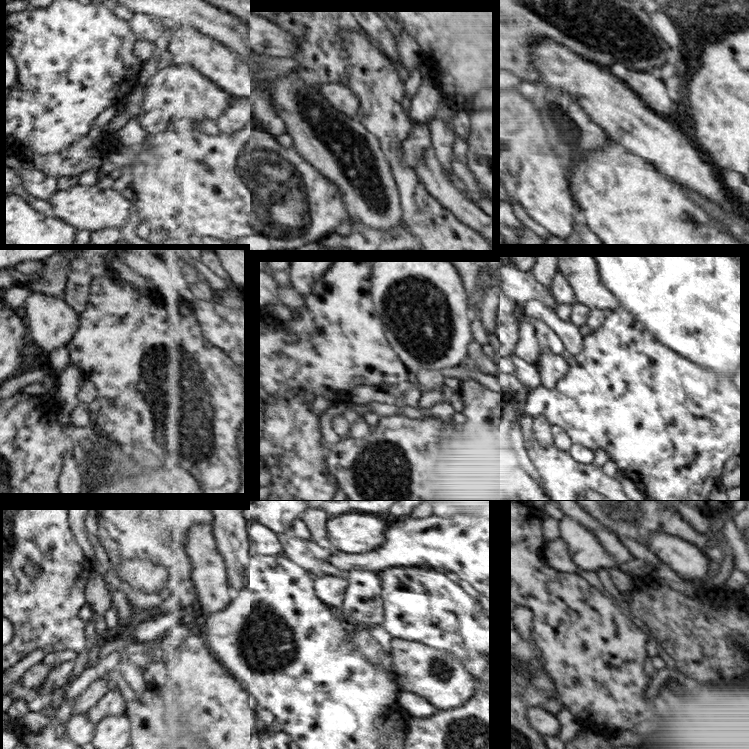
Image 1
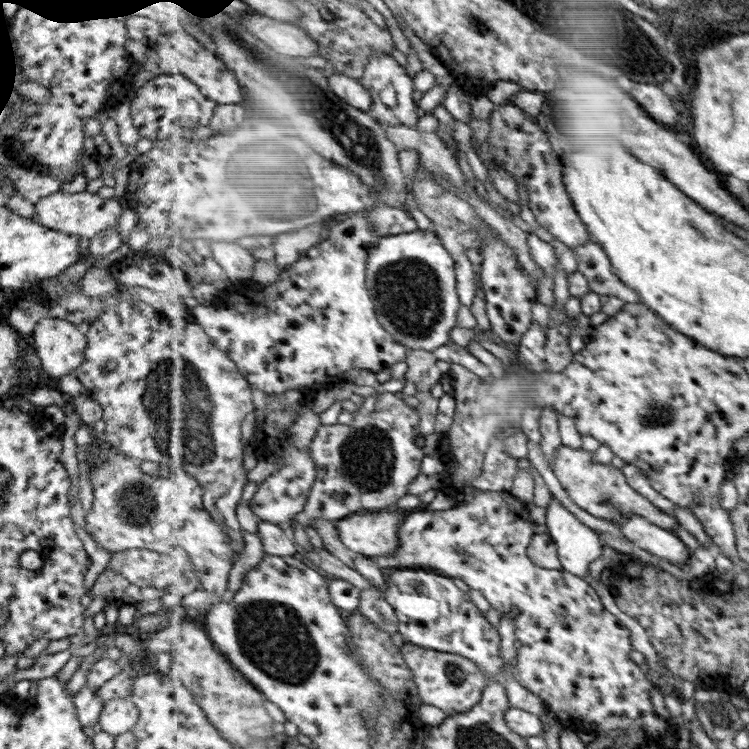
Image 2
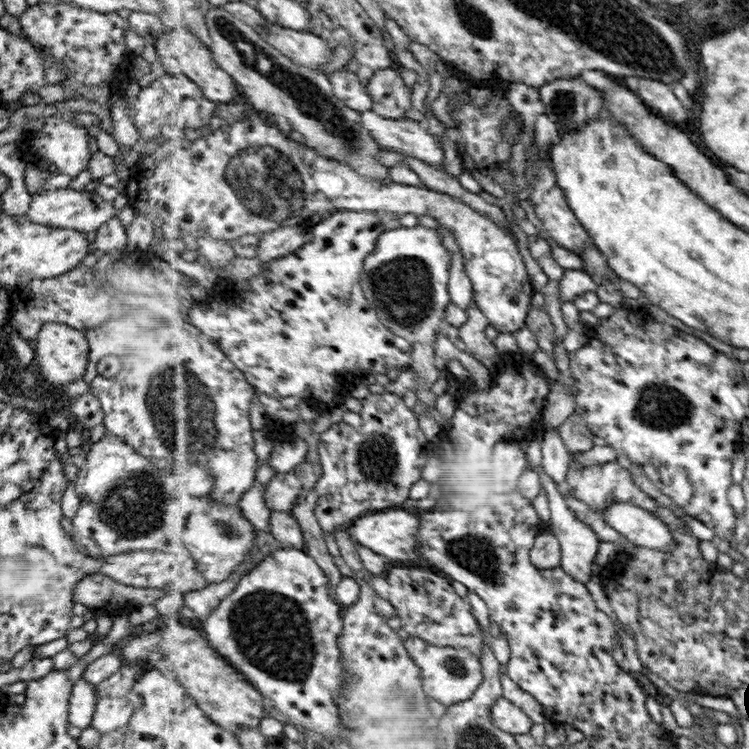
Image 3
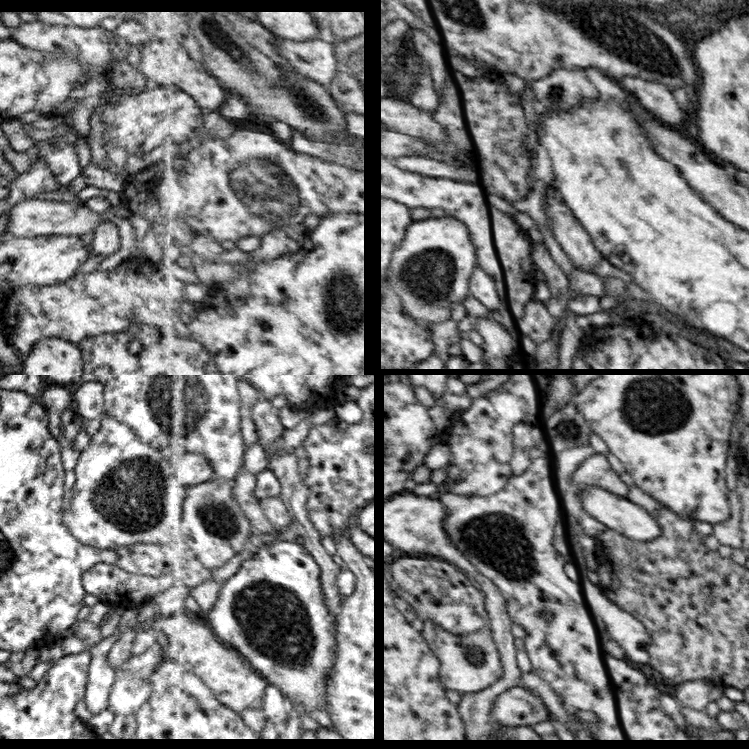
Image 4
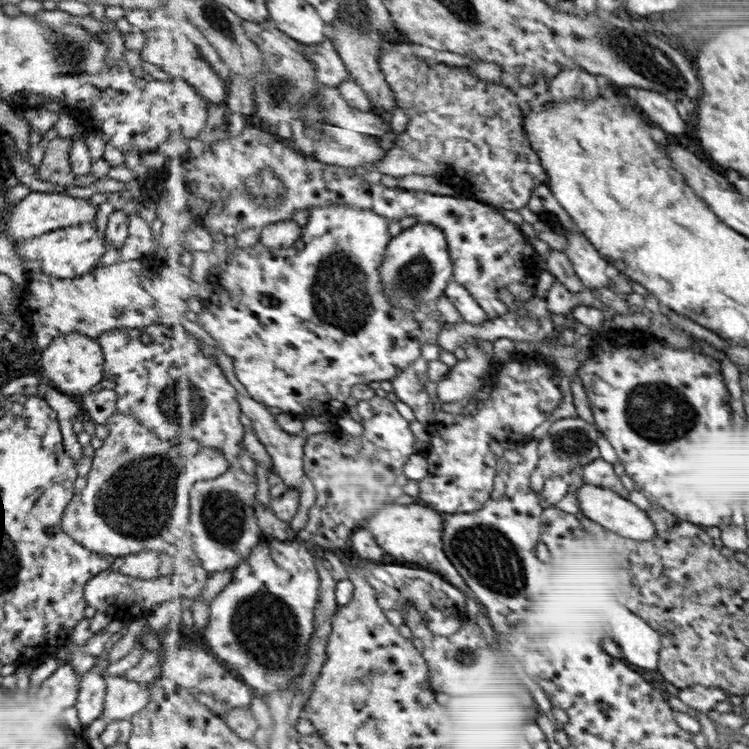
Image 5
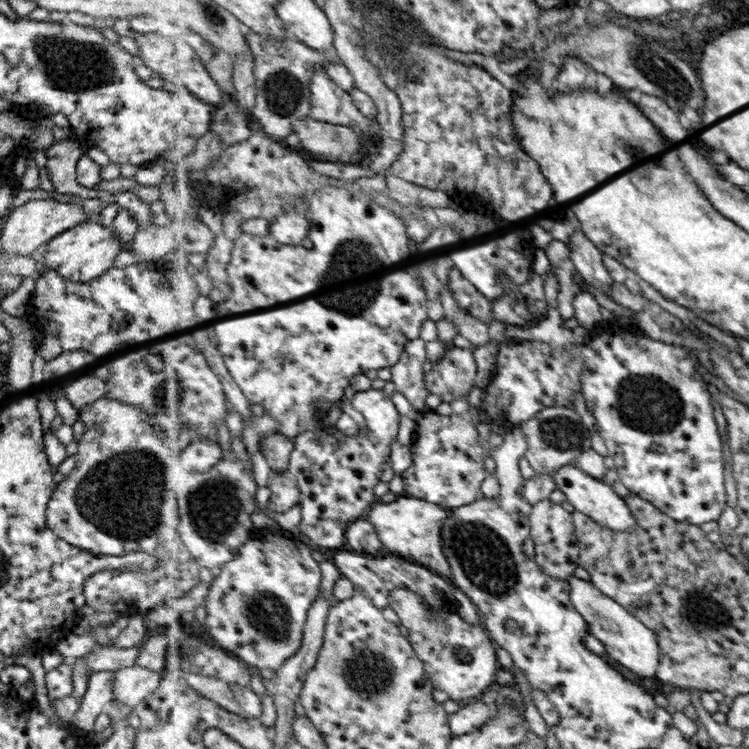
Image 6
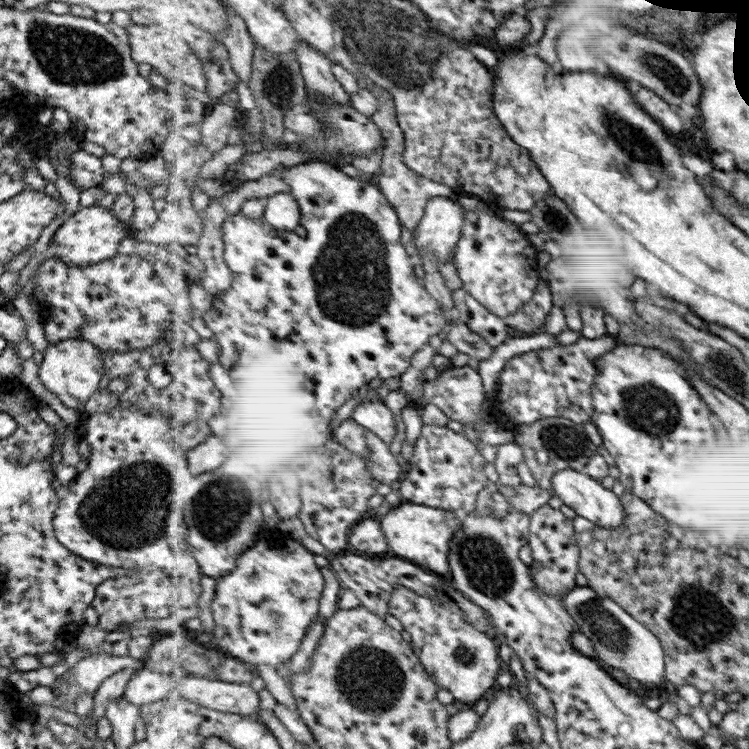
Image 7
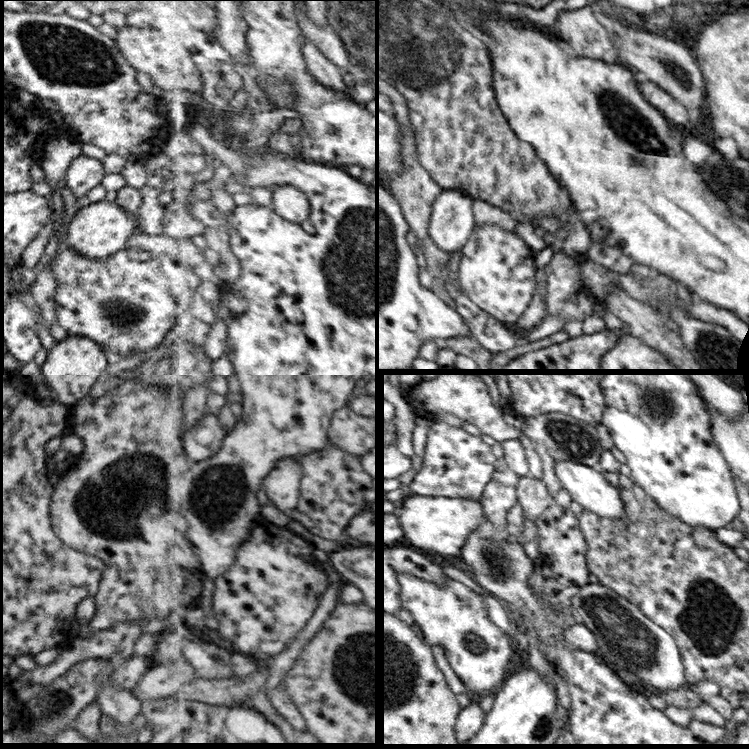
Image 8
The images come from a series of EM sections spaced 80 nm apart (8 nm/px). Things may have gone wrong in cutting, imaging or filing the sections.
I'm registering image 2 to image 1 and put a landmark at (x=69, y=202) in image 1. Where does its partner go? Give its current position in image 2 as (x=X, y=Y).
(x=64, y=213)

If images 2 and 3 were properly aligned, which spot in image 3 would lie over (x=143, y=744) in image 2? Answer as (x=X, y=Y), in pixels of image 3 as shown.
(x=134, y=746)

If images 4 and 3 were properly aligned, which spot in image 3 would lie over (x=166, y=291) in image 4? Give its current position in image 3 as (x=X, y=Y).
(x=170, y=283)

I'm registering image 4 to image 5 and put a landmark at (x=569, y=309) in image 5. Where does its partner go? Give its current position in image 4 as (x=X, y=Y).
(x=567, y=305)

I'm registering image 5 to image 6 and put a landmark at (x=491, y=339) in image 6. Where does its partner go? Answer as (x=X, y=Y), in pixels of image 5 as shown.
(x=494, y=354)

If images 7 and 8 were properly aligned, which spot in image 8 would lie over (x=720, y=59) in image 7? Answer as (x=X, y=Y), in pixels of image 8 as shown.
(x=725, y=52)

